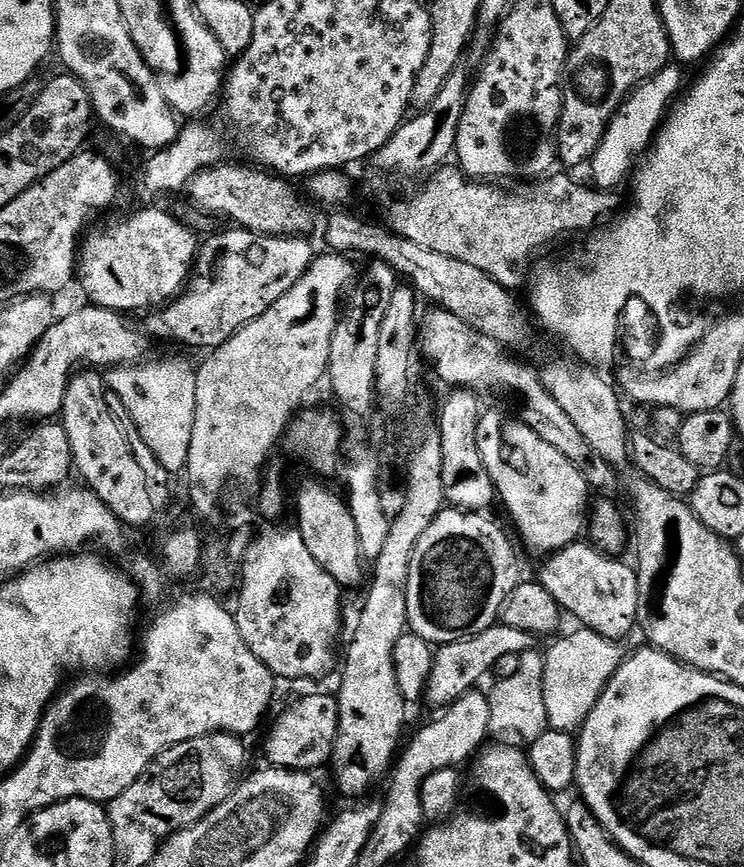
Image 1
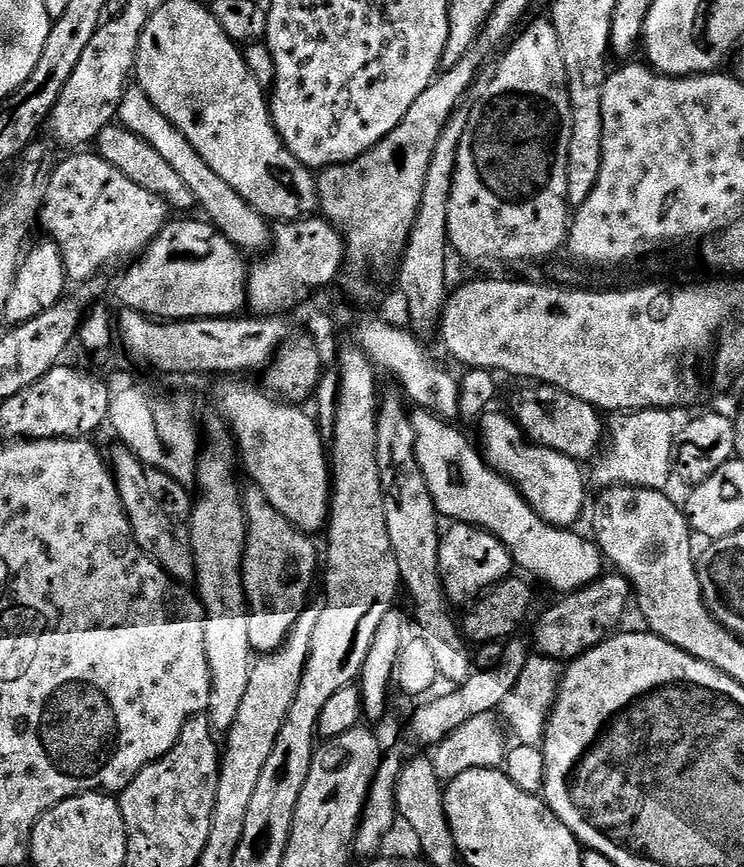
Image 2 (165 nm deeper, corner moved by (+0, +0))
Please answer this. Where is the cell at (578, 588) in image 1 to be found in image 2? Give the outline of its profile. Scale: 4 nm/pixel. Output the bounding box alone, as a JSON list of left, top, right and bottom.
[410,410,606,594]

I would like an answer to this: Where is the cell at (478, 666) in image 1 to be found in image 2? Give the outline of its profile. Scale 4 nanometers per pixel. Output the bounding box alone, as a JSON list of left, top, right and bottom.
[534,573,634,662]

